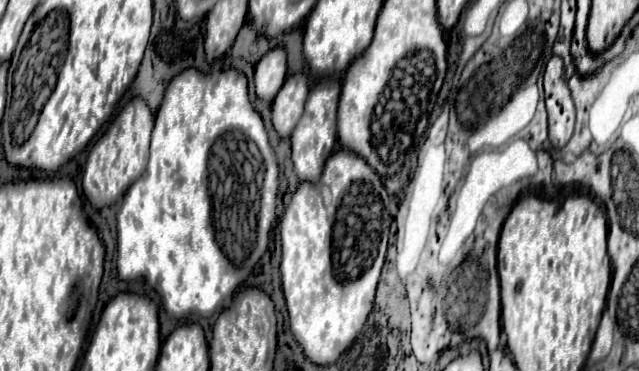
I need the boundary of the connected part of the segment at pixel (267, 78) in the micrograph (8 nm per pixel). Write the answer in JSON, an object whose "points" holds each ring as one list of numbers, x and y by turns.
{"points":[[282,47,270,49,266,55,260,57,260,61,254,67,254,83,256,83,256,95,260,99,272,101,276,93,280,91,284,79,286,79,286,51]]}

